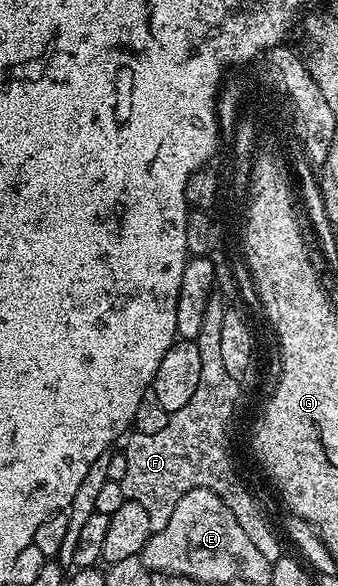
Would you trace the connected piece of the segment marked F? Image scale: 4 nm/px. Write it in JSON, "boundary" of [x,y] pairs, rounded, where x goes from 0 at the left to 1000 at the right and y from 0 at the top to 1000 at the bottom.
{"boundary":[[[645,503],[615,510],[589,575],[577,580],[586,599],[601,602],[604,616],[598,643],[586,643],[586,664],[574,664],[574,677],[562,677],[556,689],[500,706],[491,732],[441,742],[393,741],[379,765],[364,765],[361,770],[373,780],[373,814],[349,831],[352,836],[367,836],[367,852],[408,855],[408,862],[444,875],[453,906],[491,903],[491,889],[503,889],[515,862],[533,858],[533,850],[550,840],[589,831],[621,836],[692,875],[704,896],[760,932],[763,944],[811,962],[840,945],[840,935],[805,903],[808,894],[760,877],[757,865],[749,865],[734,845],[713,836],[710,824],[698,824],[663,766],[663,722],[678,703],[704,696],[716,671],[716,660],[669,637],[666,618],[654,616],[657,555],[669,529],[669,517]]]}

